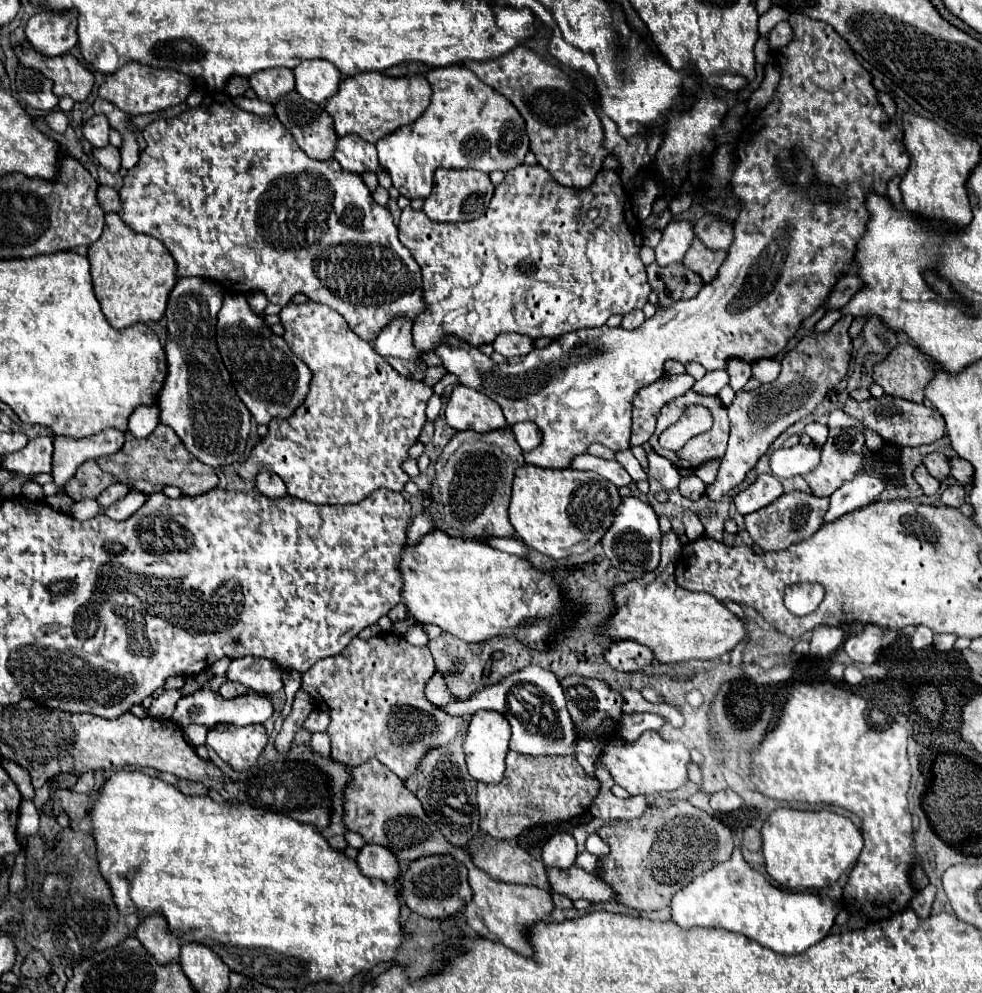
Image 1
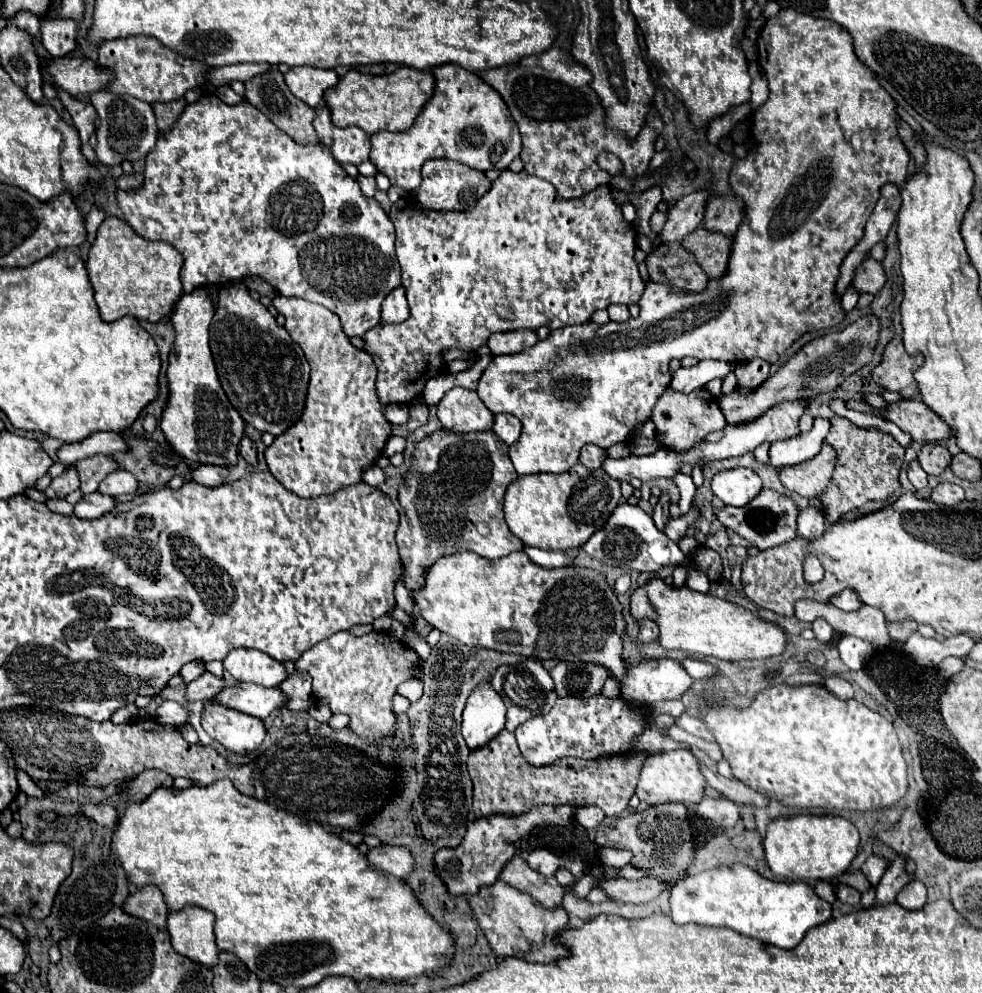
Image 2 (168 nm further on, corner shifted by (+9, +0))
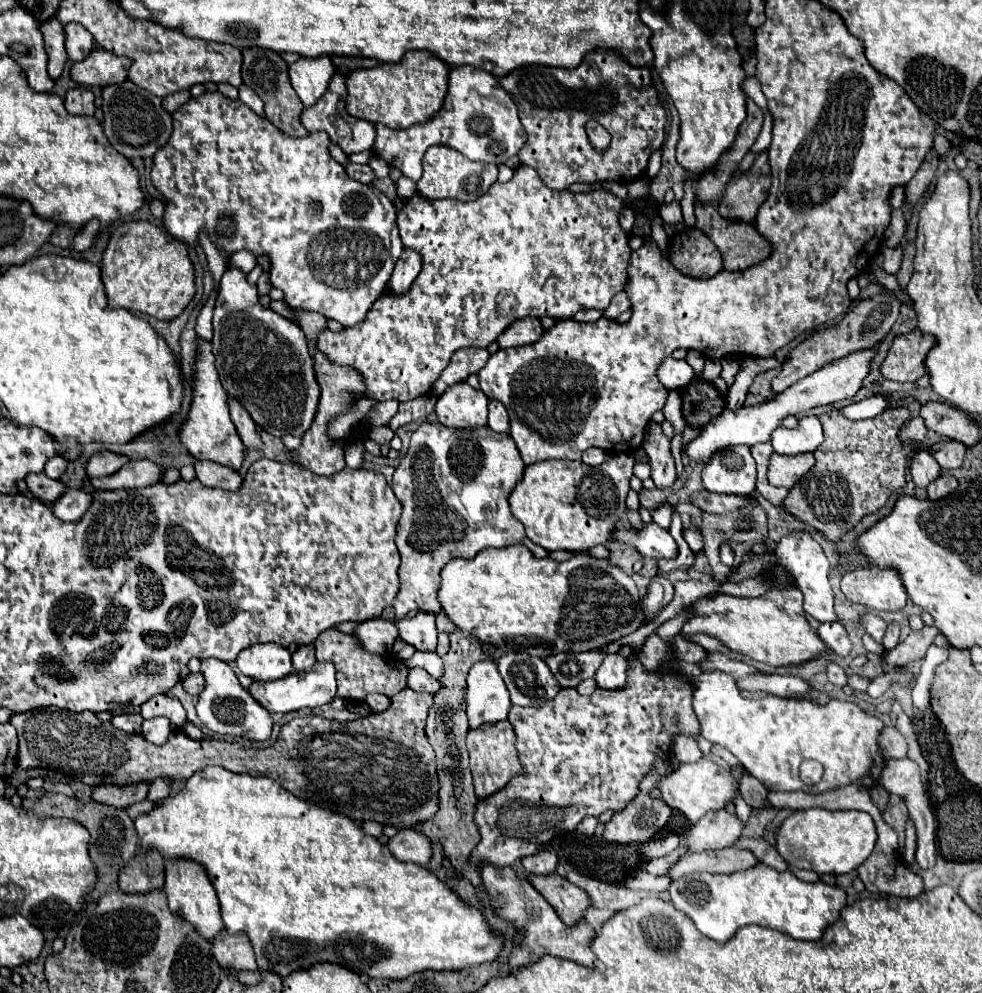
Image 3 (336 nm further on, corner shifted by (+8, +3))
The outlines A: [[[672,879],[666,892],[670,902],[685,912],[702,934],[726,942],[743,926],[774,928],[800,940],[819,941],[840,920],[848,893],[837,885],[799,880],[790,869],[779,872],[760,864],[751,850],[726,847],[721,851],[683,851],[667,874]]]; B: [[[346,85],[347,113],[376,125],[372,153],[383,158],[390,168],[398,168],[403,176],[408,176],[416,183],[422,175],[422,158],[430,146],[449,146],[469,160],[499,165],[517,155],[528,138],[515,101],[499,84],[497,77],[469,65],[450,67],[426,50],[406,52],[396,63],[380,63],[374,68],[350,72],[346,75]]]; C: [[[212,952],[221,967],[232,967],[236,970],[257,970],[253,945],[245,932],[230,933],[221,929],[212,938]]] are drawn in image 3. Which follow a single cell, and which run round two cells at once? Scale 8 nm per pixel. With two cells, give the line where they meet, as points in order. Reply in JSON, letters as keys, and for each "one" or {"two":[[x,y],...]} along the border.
{"A":{"two":[[759,864],[728,873],[694,871],[685,873],[672,881]]},"B":{"two":[[450,67],[446,94],[442,104],[430,120],[413,124],[406,128],[376,125]]},"C":"one"}

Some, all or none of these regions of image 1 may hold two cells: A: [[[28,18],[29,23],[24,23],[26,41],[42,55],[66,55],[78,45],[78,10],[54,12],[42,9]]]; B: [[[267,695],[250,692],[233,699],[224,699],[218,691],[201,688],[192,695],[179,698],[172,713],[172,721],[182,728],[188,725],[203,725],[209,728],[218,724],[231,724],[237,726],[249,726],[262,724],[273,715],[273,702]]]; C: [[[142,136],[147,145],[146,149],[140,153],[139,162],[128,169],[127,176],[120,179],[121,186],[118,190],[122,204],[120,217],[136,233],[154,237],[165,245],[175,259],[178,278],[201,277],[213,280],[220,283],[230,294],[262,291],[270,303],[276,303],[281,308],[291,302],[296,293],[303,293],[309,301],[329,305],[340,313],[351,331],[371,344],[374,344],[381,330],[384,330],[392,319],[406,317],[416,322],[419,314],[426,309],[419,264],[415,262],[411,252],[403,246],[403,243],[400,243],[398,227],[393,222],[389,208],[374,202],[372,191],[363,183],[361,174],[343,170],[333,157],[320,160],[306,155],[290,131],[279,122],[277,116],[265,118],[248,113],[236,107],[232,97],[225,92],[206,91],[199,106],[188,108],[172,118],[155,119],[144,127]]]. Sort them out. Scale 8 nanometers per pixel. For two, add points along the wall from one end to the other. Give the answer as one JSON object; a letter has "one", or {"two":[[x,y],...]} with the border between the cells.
{"A":"one","B":"one","C":"one"}

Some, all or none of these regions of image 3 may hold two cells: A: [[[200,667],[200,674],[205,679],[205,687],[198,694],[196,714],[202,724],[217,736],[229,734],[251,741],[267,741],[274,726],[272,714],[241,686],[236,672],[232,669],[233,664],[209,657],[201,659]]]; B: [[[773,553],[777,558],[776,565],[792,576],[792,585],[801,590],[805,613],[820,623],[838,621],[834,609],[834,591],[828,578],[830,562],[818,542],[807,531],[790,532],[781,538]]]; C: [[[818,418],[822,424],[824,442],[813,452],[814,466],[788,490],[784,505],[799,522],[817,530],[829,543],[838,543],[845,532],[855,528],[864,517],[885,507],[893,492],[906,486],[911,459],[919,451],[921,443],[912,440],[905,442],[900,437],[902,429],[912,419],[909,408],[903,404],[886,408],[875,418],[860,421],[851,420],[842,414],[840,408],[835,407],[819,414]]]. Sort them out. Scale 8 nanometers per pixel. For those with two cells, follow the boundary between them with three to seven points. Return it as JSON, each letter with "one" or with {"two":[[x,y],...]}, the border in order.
{"A":"one","B":"one","C":"one"}

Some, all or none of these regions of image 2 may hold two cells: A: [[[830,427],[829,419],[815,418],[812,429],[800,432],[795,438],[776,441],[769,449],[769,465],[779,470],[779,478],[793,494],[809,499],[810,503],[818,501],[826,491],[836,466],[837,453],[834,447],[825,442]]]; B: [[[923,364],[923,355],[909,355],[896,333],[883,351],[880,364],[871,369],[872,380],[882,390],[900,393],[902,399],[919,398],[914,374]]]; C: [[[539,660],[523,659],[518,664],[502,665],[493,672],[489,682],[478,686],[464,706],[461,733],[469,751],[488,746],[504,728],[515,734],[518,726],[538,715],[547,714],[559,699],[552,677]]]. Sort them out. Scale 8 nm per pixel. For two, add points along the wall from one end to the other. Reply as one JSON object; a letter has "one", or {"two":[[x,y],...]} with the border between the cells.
{"A":{"two":[[824,442],[819,450],[810,458],[797,464],[783,466],[779,470]]},"B":"one","C":{"two":[[489,681],[492,689],[499,696],[506,709],[505,727]]}}

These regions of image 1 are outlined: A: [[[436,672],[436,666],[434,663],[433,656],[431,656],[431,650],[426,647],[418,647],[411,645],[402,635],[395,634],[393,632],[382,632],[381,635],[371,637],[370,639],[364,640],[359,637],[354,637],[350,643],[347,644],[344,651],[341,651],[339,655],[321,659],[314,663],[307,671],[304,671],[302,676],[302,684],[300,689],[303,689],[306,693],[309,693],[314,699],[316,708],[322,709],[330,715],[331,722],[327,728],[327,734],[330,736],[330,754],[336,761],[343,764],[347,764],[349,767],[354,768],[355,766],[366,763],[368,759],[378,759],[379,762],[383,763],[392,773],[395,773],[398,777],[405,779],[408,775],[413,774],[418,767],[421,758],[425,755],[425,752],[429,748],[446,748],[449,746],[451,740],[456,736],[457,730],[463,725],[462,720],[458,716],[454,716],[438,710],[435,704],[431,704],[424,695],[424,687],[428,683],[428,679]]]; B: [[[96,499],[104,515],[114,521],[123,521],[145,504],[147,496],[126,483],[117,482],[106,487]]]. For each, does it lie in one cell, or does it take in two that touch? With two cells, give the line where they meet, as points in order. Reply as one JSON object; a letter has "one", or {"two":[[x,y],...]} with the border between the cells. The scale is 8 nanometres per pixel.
{"A":"one","B":{"two":[[132,489],[117,500],[102,510]]}}

